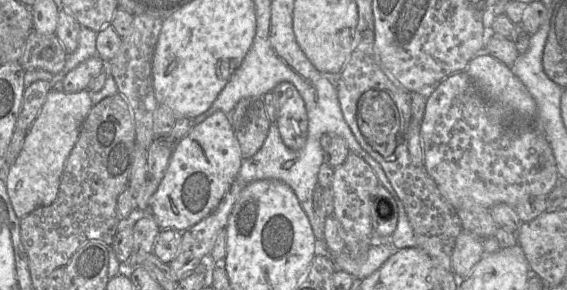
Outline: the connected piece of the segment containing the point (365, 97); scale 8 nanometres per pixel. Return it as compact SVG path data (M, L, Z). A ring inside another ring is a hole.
M370 89L361 95L357 104L357 123L366 141L384 158L392 155L397 143L403 140L403 134L399 131L399 111L385 91Z

